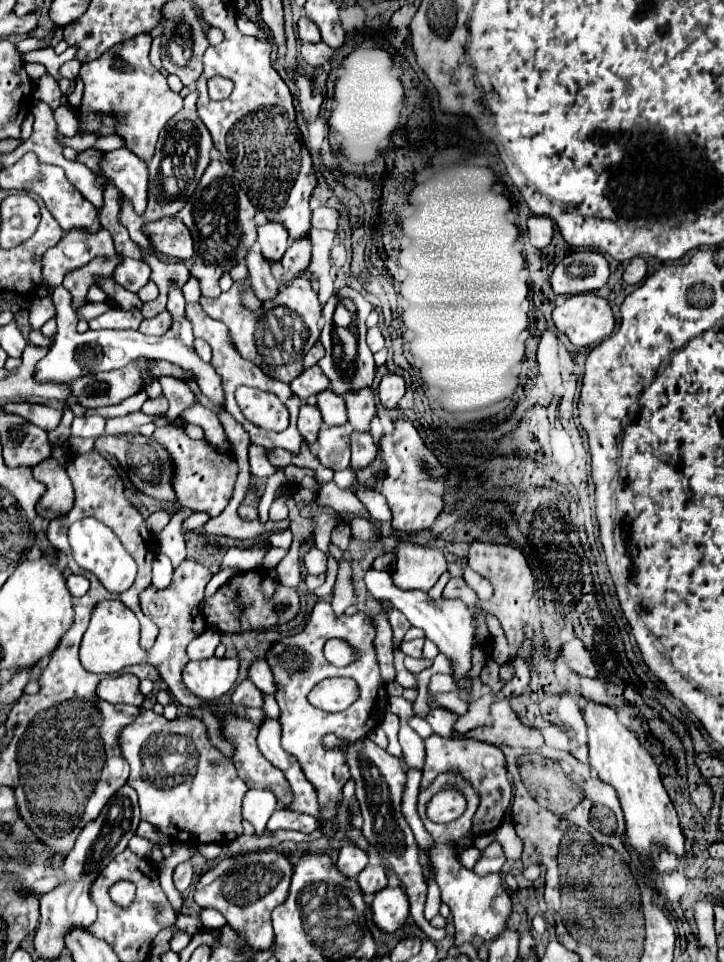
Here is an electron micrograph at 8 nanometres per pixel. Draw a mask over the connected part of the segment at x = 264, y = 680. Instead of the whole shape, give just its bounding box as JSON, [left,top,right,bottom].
[248,659,274,695]

